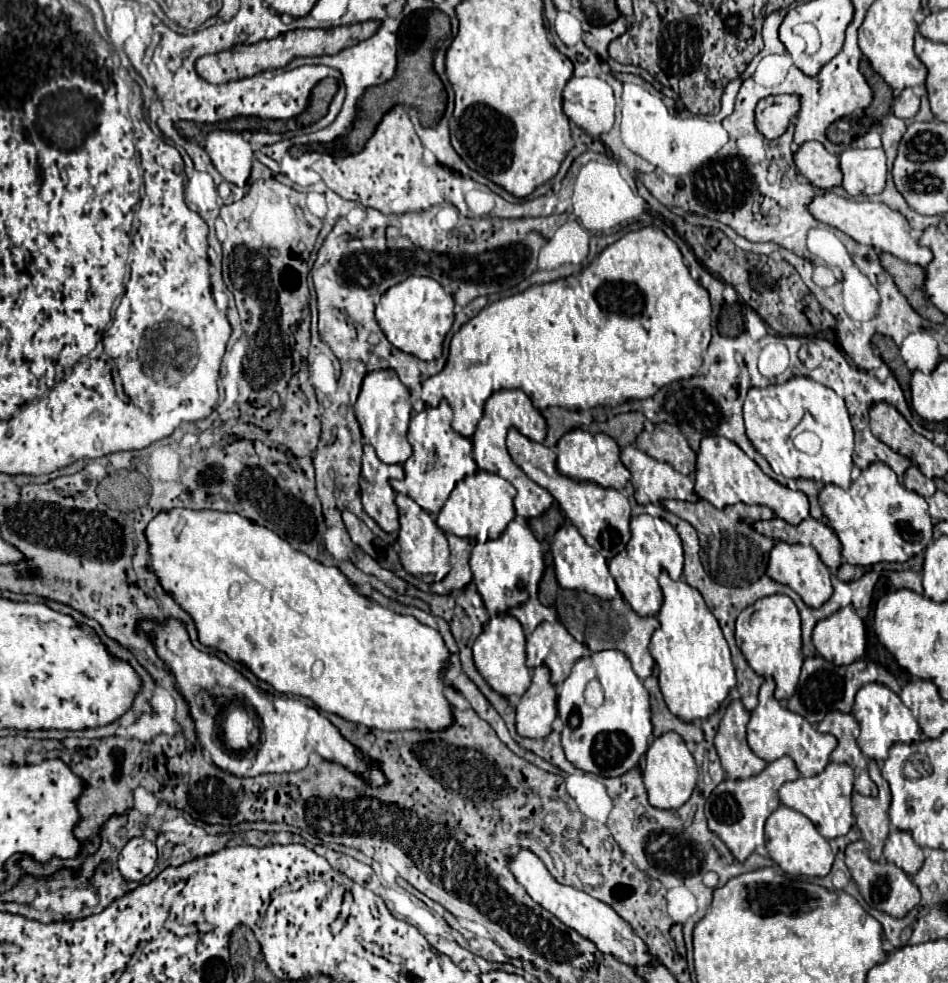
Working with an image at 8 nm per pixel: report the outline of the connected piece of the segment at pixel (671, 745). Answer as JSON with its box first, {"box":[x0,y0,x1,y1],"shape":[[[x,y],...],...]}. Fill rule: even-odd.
{"box":[643,732,697,810],"shape":[[[667,732],[653,740],[645,754],[643,780],[649,794],[649,802],[655,808],[677,810],[691,798],[691,792],[697,784],[697,764],[685,746],[685,740],[677,732]]]}

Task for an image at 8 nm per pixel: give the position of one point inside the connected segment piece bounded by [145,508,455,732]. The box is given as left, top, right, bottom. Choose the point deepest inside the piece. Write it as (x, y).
(252, 596)

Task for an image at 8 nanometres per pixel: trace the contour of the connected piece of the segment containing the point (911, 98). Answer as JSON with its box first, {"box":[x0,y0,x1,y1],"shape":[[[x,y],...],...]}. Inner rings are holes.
{"box":[891,88,921,118],"shape":[[[907,88],[893,100],[891,110],[897,118],[913,118],[919,112],[919,104],[921,104],[919,96],[911,88]]]}

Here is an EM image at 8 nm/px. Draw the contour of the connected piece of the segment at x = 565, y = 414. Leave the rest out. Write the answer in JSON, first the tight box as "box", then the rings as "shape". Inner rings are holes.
{"box":[543,408,581,448],"shape":[[[547,408],[547,410],[543,410],[543,416],[545,416],[547,426],[549,426],[549,432],[547,432],[547,438],[545,438],[543,444],[549,446],[549,448],[555,448],[559,438],[565,432],[581,426],[579,414],[571,412],[571,410],[565,410],[565,408]]]}

